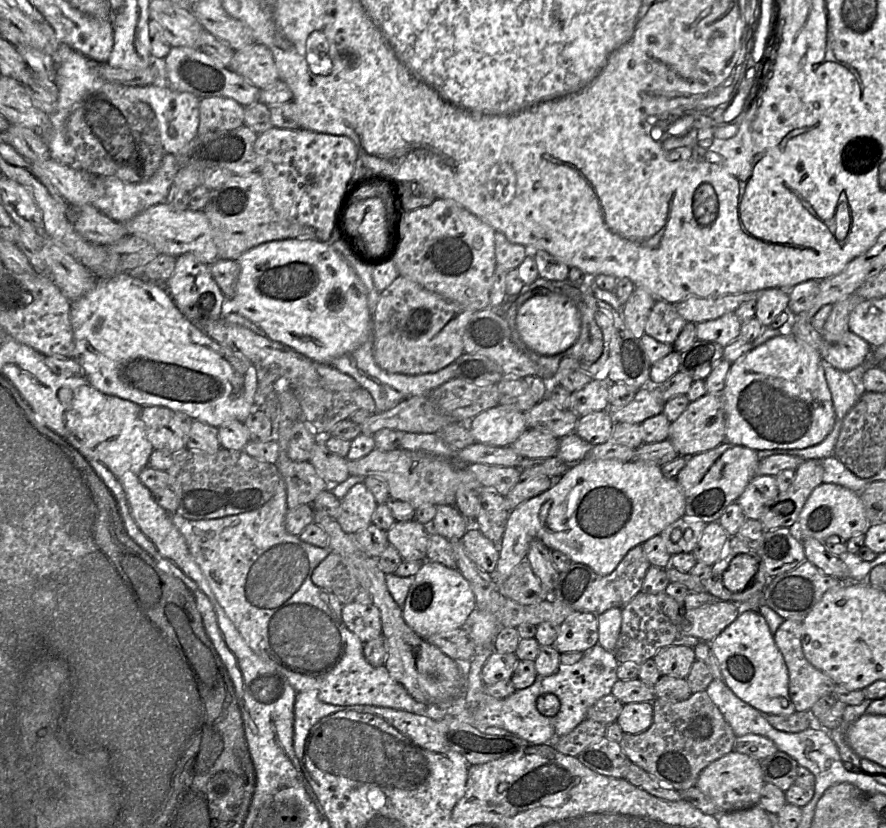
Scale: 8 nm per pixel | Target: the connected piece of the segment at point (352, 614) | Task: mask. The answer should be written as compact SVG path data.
M372 602L343 605L341 614L347 628L363 643L382 635L380 612Z

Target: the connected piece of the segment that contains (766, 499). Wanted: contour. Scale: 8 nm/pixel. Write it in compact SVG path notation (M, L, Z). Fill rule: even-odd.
M755 476L737 499L746 518L760 520L766 507L778 496L775 476Z

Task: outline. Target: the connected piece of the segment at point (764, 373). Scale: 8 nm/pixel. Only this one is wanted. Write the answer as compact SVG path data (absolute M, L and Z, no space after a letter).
M789 331L732 363L722 392L726 442L756 451L803 449L821 443L835 424L835 410L819 351Z

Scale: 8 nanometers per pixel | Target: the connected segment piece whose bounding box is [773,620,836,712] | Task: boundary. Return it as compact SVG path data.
M784 620L773 635L774 641L787 665L789 674L789 696L795 706L796 712L811 710L813 705L824 695L833 693L836 686L833 680L814 667L805 657L802 645L802 622L797 620Z

